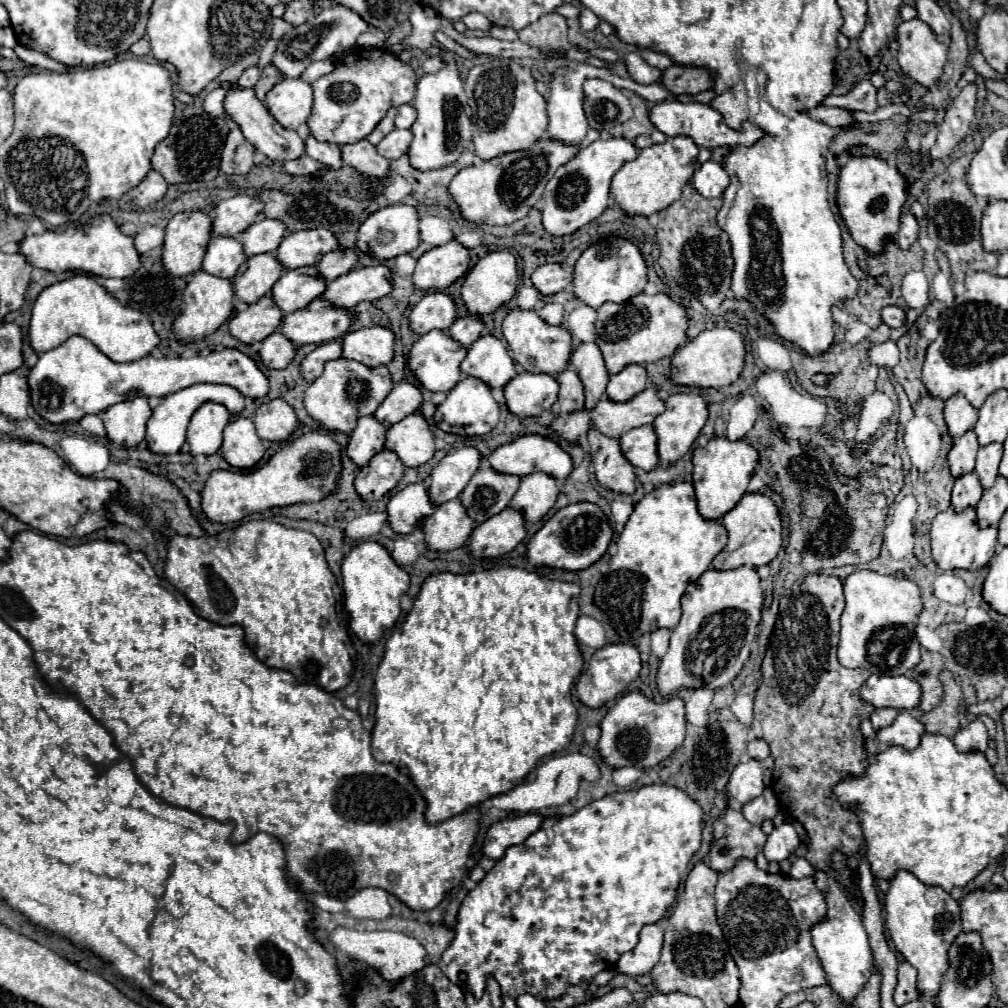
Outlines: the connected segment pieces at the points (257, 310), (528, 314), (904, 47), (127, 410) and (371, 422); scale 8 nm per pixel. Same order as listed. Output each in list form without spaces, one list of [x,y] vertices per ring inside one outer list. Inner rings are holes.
[[[266,294],[258,302],[250,304],[246,310],[234,314],[230,320],[230,334],[244,342],[254,344],[270,336],[274,330],[278,330],[280,322],[284,318],[284,312],[272,302],[272,296]]]
[[[514,308],[506,314],[502,322],[502,334],[508,342],[514,362],[518,362],[526,372],[532,374],[552,374],[556,376],[560,370],[568,366],[570,360],[570,334],[560,326],[550,326],[538,318],[534,310]]]
[[[918,18],[898,26],[898,64],[902,72],[924,88],[936,88],[944,72],[948,48]]]
[[[132,398],[110,406],[106,412],[100,414],[100,418],[112,444],[122,448],[136,448],[144,440],[150,414],[152,410],[146,398]]]
[[[364,416],[358,420],[356,430],[352,430],[352,434],[348,436],[346,454],[358,468],[362,468],[374,454],[384,448],[384,440],[386,428],[374,416]]]

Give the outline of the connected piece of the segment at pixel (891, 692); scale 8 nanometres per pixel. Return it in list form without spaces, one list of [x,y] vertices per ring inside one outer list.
[[[870,676],[864,682],[864,686],[860,688],[860,698],[864,702],[872,704],[874,708],[890,706],[890,708],[906,708],[906,710],[912,710],[920,702],[920,684],[914,682],[908,676]]]

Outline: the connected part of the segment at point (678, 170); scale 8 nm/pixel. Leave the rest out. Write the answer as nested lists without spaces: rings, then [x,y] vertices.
[[[688,136],[668,138],[664,144],[652,144],[638,152],[636,160],[626,162],[612,178],[610,196],[628,216],[650,216],[668,208],[680,198],[682,188],[694,174],[694,162],[698,158],[698,146]]]

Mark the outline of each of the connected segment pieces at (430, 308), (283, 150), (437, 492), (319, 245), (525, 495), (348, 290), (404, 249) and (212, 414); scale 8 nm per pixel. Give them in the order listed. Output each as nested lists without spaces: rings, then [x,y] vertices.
[[[428,292],[410,312],[410,330],[424,336],[430,330],[448,330],[456,320],[456,304],[444,292]]]
[[[234,88],[228,96],[226,96],[226,110],[228,114],[234,118],[234,122],[240,126],[244,138],[262,154],[266,154],[270,160],[274,162],[286,162],[286,160],[298,160],[300,156],[304,156],[304,140],[296,134],[296,130],[288,130],[282,128],[272,114],[266,110],[266,106],[256,98],[252,88],[240,90]]]
[[[464,446],[446,454],[432,470],[428,482],[428,496],[434,506],[454,500],[470,482],[480,466],[480,452]]]
[[[300,230],[288,234],[276,248],[276,258],[284,270],[316,266],[320,258],[338,248],[338,240],[330,230]]]
[[[534,472],[520,480],[520,488],[510,502],[510,508],[524,516],[524,524],[534,524],[556,504],[556,498],[558,482],[544,472]]]
[[[378,264],[372,268],[356,268],[328,282],[322,298],[336,308],[352,310],[364,300],[374,302],[390,294],[392,290],[390,278],[392,278],[392,272],[384,264]]]
[[[390,204],[386,208],[376,210],[358,230],[356,234],[356,248],[360,252],[372,254],[378,260],[390,260],[400,254],[408,254],[418,248],[420,238],[418,238],[418,212],[414,206],[408,204]]]
[[[206,402],[202,404],[194,416],[190,418],[186,442],[190,446],[190,454],[210,456],[222,446],[222,430],[230,422],[230,414],[222,404]]]

